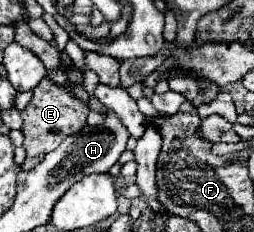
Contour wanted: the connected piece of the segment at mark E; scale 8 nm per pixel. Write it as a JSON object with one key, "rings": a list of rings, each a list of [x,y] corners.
{"rings":[[[42,79],[34,89],[34,97],[22,111],[22,119],[24,119],[24,125],[22,125],[24,145],[22,147],[26,149],[26,161],[22,163],[22,169],[34,169],[46,157],[46,153],[50,153],[52,149],[60,145],[64,137],[76,133],[76,129],[82,129],[86,125],[88,113],[90,109],[82,101],[74,99],[68,93],[68,89],[56,87],[48,79]]]}

